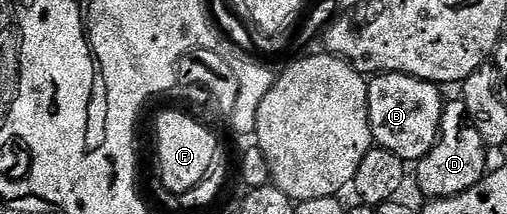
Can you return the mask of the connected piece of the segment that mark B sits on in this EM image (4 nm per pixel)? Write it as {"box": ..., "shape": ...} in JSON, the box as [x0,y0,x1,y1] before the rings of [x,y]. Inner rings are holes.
{"box":[368,71,446,161],"shape":[[[387,71],[384,73],[377,73],[368,80],[369,84],[369,128],[373,134],[374,144],[378,148],[390,151],[395,157],[404,161],[416,161],[421,159],[427,153],[431,153],[431,149],[437,144],[437,134],[441,131],[441,114],[445,108],[446,100],[441,99],[442,88],[435,83],[428,83],[426,79],[416,79],[414,75],[400,75],[394,71]]]}

